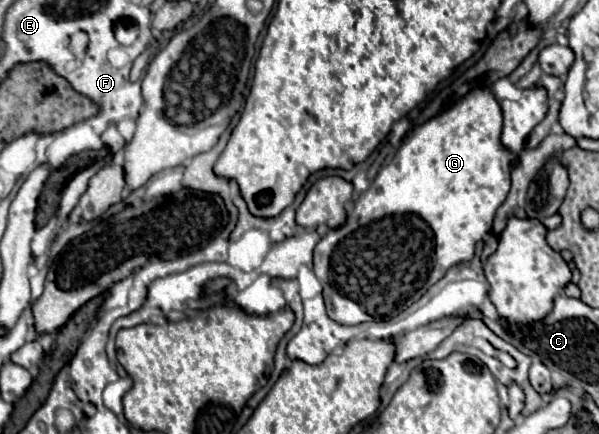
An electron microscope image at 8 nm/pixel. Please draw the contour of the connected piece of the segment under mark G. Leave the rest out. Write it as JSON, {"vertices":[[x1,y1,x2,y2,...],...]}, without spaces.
{"vertices":[[488,88,470,90,452,108,414,128,392,162,378,172,370,188,358,198,346,226,328,230,314,248,314,274,322,284,326,312,334,322,356,326,386,318,386,310,392,316,408,298,418,292,424,294,452,266,474,258,476,242,490,234,494,212,510,190,510,162,514,154,500,144,500,132,502,110]]}

